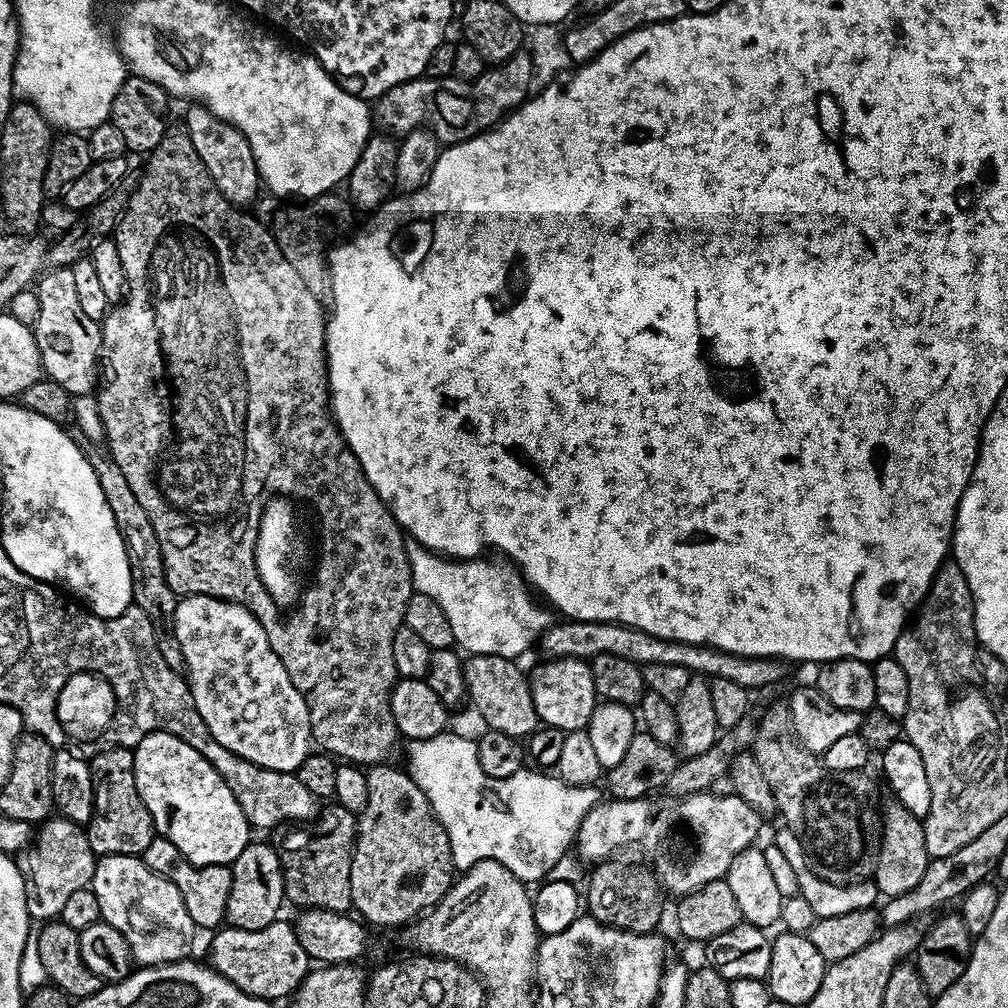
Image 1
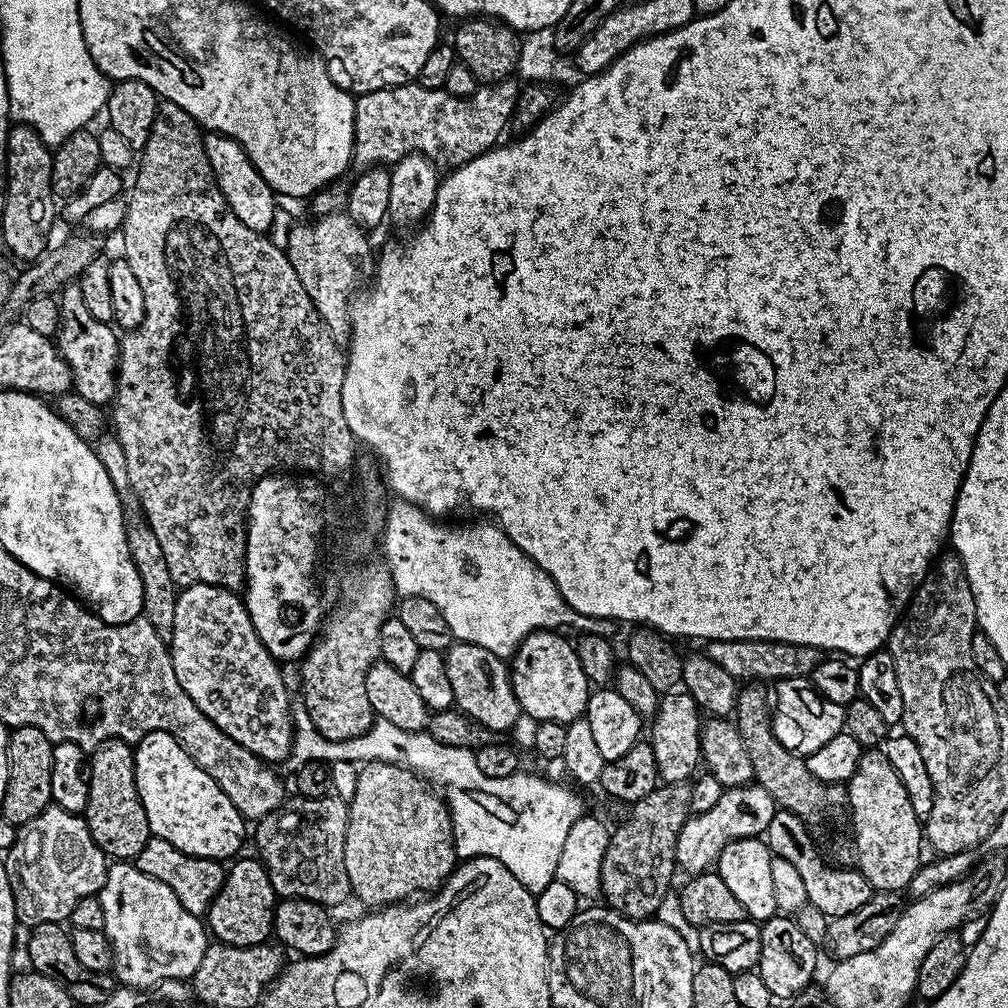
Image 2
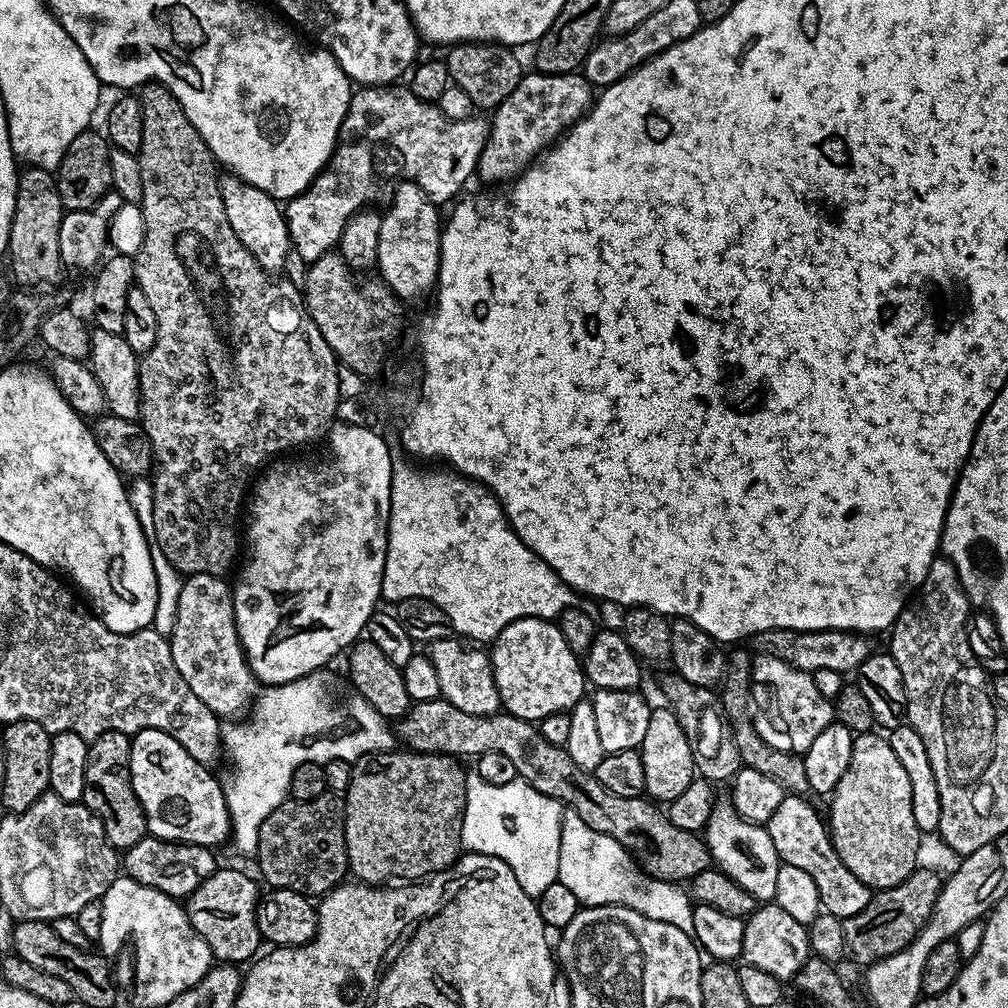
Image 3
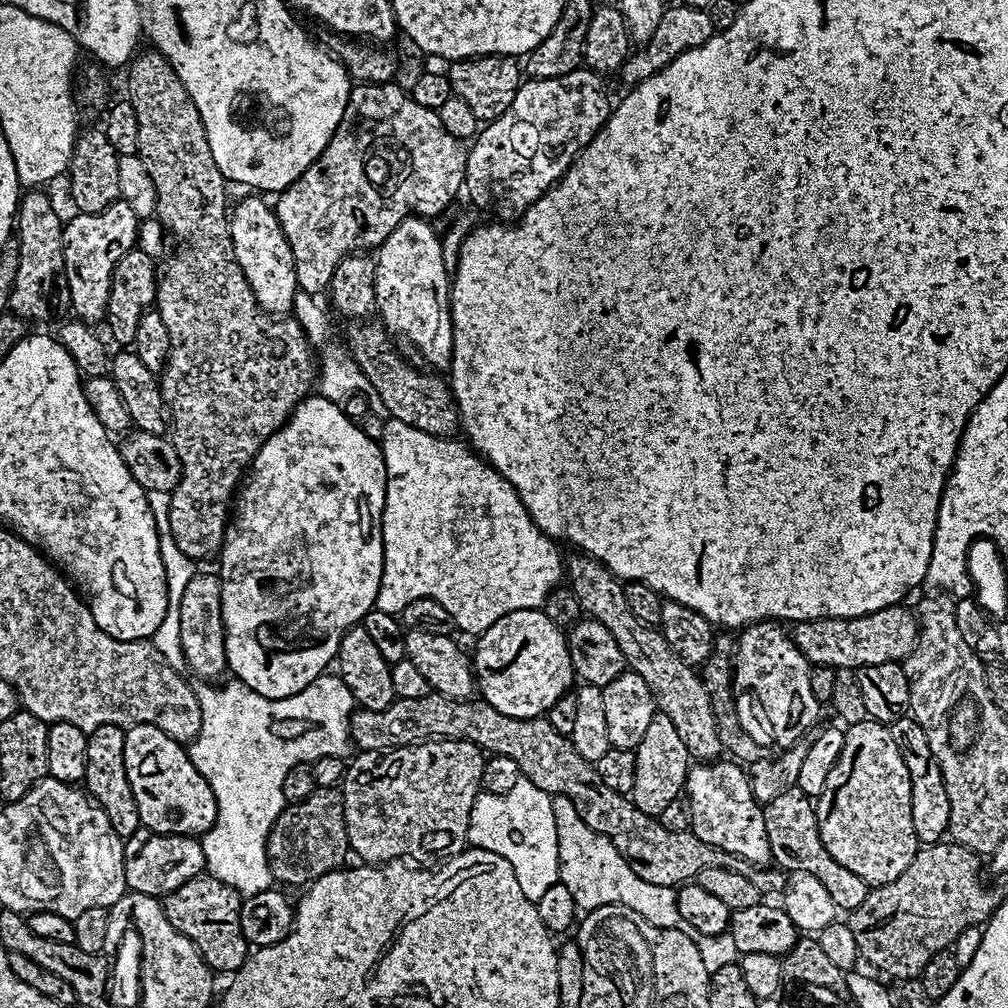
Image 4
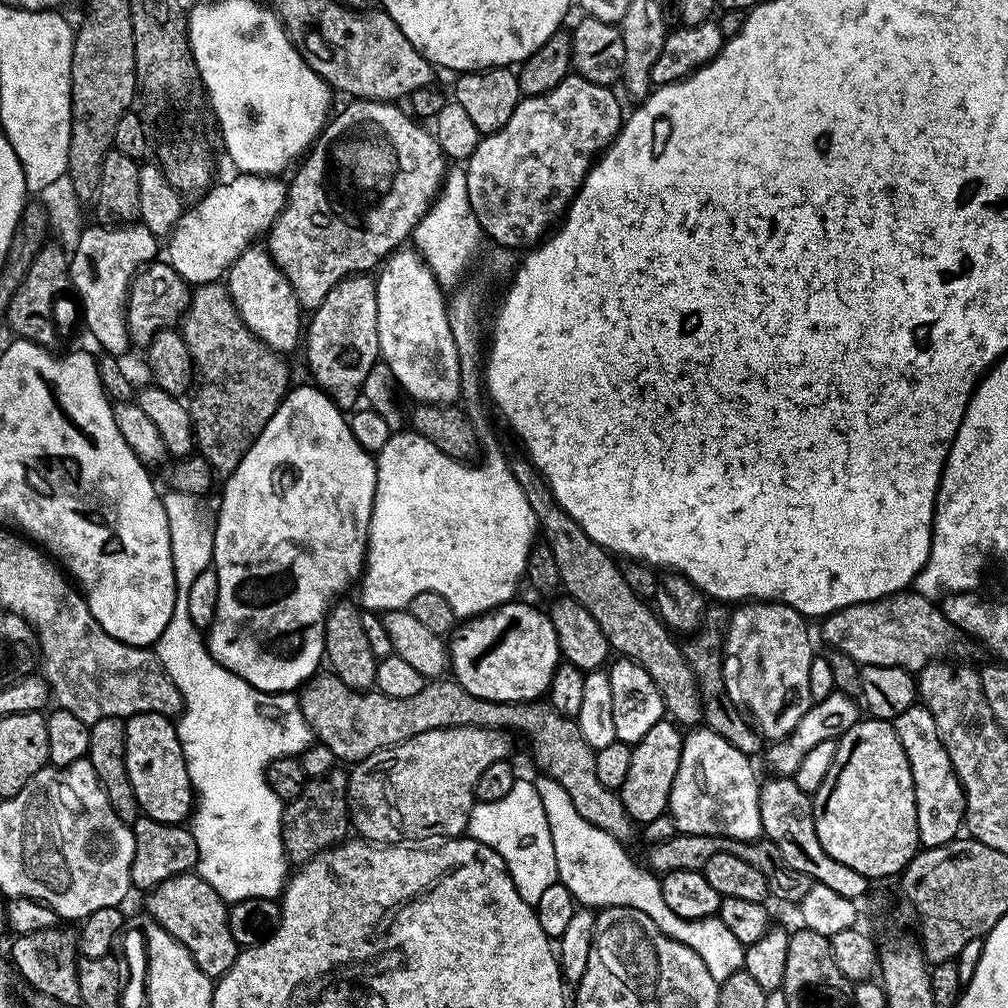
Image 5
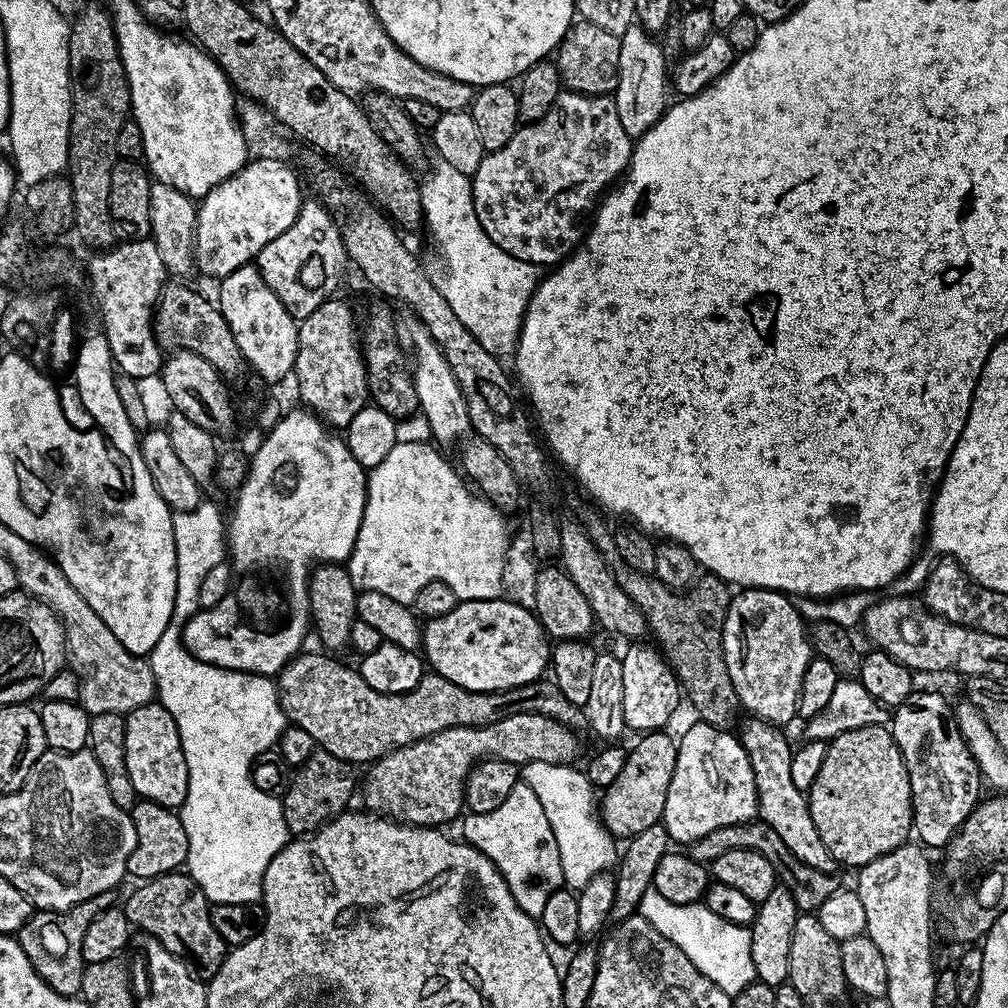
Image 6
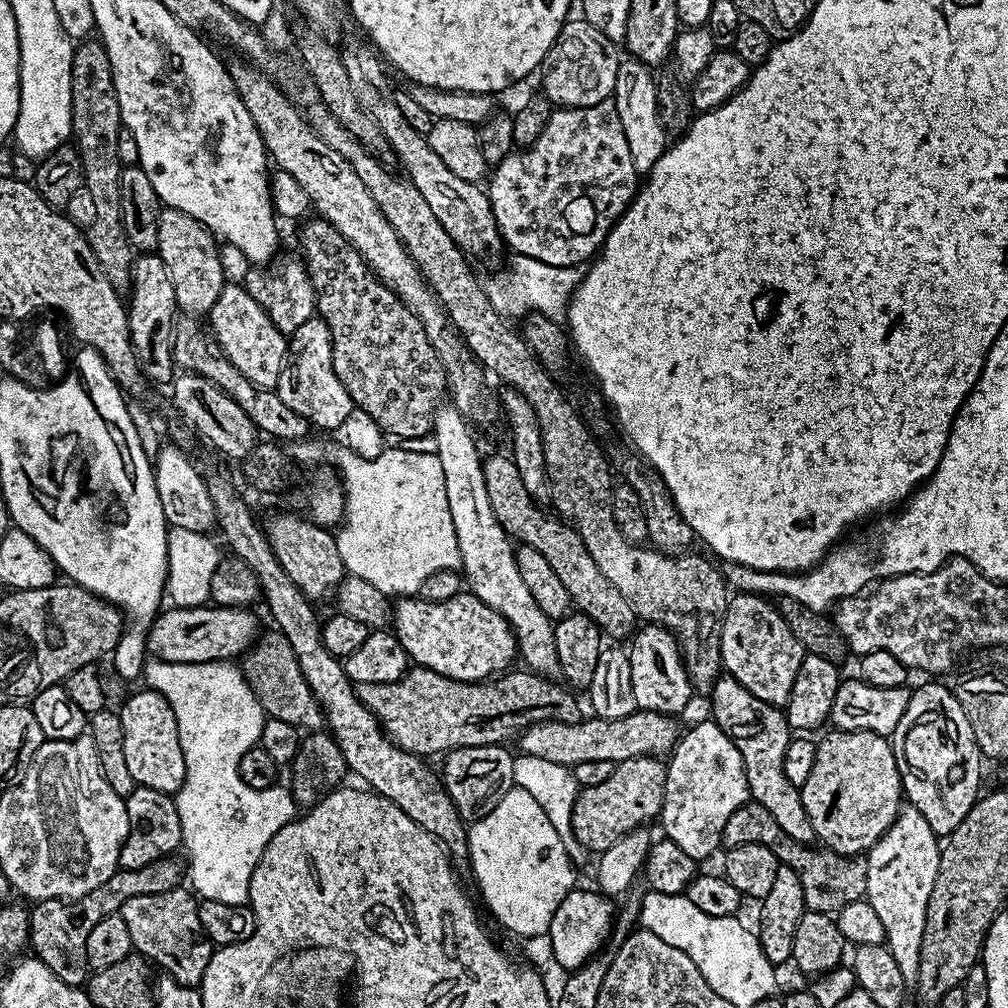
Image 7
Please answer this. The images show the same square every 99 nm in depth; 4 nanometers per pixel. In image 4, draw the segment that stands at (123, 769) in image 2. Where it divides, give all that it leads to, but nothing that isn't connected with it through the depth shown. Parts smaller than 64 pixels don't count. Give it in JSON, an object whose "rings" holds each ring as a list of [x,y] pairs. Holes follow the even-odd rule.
{"rings":[[[103,724],[88,733],[86,746],[86,770],[83,783],[86,791],[99,804],[100,809],[110,818],[110,826],[121,836],[132,836],[142,826],[138,814],[138,802],[134,798],[134,790],[130,786],[130,778],[126,774],[126,738],[125,729],[119,724]]]}

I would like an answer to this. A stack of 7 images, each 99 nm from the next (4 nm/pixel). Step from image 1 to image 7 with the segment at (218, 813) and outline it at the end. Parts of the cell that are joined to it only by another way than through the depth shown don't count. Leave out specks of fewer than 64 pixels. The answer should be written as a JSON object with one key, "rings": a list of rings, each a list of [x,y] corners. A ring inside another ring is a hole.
{"rings":[[[143,691],[134,693],[125,702],[124,708],[119,709],[126,742],[126,767],[139,787],[175,794],[186,778],[186,762],[178,742],[178,722],[174,718],[174,710],[170,710],[170,702],[166,702],[162,694]]]}

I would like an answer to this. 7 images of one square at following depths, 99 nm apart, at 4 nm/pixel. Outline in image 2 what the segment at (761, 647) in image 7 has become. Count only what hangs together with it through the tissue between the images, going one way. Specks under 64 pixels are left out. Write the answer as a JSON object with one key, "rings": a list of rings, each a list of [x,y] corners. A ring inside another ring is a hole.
{"rings":[[[799,676],[789,680],[778,680],[774,684],[772,729],[778,742],[782,742],[786,750],[790,750],[795,756],[807,758],[810,754],[814,754],[814,750],[826,746],[830,738],[845,731],[844,709],[845,705],[835,704],[821,696],[813,688],[811,679]]]}

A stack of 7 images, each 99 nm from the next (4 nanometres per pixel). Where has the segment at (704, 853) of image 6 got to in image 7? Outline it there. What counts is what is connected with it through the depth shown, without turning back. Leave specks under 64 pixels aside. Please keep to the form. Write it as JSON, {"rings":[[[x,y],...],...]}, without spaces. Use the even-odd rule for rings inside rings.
{"rings":[[[749,802],[734,810],[722,830],[720,842],[725,849],[747,844],[766,846],[766,850],[770,850],[780,859],[783,867],[798,874],[798,882],[802,882],[804,906],[809,912],[835,914],[850,902],[865,899],[867,859],[860,856],[843,856],[823,846],[794,842],[794,838],[790,838],[790,834],[786,834],[786,830],[782,830],[778,822],[774,822],[770,810],[766,810],[766,806],[761,804]]]}

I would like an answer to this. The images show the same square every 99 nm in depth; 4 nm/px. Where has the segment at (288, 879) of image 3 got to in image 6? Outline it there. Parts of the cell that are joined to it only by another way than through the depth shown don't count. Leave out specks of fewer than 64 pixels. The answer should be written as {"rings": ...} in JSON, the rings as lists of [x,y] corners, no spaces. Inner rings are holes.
{"rings":[[[317,747],[315,752],[302,762],[300,768],[291,773],[288,788],[283,794],[284,821],[293,837],[303,838],[318,828],[324,827],[328,821],[340,815],[349,807],[352,795],[358,792],[357,769],[342,758],[334,758],[324,748]]]}

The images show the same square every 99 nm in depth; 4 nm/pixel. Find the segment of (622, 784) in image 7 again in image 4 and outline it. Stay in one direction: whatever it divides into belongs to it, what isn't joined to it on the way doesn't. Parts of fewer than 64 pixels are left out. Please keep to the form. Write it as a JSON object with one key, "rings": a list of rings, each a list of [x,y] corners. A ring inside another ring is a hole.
{"rings":[[[656,711],[654,718],[650,718],[650,726],[642,742],[634,749],[636,754],[636,769],[634,770],[634,786],[630,799],[642,814],[659,817],[669,802],[681,799],[688,782],[690,757],[686,746],[682,743],[674,722],[666,718],[666,714]]]}

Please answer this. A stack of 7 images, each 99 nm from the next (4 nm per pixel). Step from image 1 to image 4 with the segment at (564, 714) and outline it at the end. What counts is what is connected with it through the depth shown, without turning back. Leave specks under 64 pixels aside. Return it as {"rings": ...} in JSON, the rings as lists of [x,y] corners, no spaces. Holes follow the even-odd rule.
{"rings":[[[541,609],[514,610],[498,618],[475,640],[476,649],[470,652],[474,684],[484,703],[494,706],[494,710],[502,710],[510,718],[540,718],[560,696],[569,695],[574,673],[568,641]]]}

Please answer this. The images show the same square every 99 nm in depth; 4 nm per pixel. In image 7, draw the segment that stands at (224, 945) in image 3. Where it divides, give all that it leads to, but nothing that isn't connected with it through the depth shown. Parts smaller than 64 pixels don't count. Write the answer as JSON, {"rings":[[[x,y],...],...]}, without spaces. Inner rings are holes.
{"rings":[[[187,887],[130,898],[118,914],[130,930],[130,942],[135,951],[155,965],[163,975],[173,976],[187,988],[199,989],[206,966],[210,966],[214,945],[202,930],[197,897]]]}

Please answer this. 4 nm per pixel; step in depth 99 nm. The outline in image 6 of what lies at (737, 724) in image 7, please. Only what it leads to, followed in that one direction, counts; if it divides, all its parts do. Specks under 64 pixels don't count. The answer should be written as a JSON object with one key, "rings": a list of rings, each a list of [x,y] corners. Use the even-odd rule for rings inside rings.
{"rings":[[[748,718],[740,732],[738,731],[740,745],[746,750],[750,766],[754,770],[759,819],[778,833],[778,838],[786,842],[786,850],[790,850],[794,858],[806,862],[806,866],[814,866],[814,870],[835,873],[838,865],[826,850],[818,834],[818,826],[814,826],[814,818],[810,818],[808,797],[790,779],[790,762],[794,748],[793,745],[788,745],[787,738],[780,732],[783,731],[777,725],[755,718]]]}

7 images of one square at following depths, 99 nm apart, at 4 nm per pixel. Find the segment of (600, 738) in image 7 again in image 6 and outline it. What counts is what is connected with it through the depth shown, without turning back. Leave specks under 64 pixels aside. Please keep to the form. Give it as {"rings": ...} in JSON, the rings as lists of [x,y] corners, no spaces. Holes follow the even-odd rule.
{"rings":[[[510,714],[498,722],[490,722],[486,726],[467,728],[458,726],[450,730],[442,730],[425,740],[414,742],[410,746],[395,748],[387,752],[367,769],[368,777],[362,780],[362,796],[364,792],[365,809],[388,818],[419,826],[431,828],[444,826],[456,815],[459,817],[465,811],[464,783],[470,774],[470,770],[481,760],[505,760],[517,766],[523,766],[530,762],[550,762],[571,765],[576,759],[576,751],[580,744],[576,741],[577,733],[571,728],[558,722],[554,718],[546,718],[546,714]]]}

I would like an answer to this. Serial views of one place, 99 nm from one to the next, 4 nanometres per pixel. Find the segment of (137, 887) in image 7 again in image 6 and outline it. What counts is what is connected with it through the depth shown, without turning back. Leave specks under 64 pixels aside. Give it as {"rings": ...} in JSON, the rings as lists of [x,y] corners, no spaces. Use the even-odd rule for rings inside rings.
{"rings":[[[103,892],[81,904],[66,909],[64,912],[47,910],[33,911],[32,917],[22,926],[18,939],[26,958],[35,966],[36,972],[50,985],[55,992],[63,996],[80,996],[82,974],[85,970],[82,958],[82,937],[86,934],[86,926],[94,922],[94,918],[102,910],[113,907],[112,892]]]}

